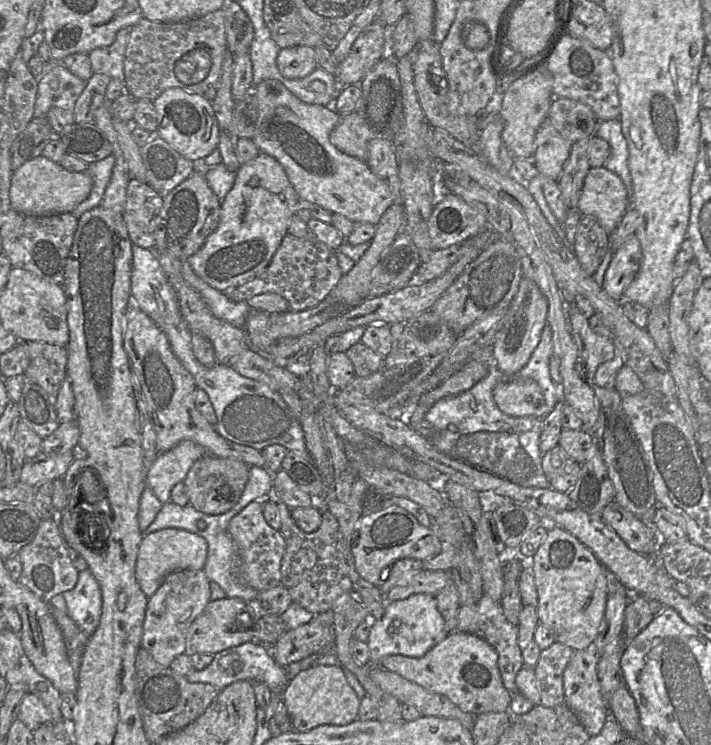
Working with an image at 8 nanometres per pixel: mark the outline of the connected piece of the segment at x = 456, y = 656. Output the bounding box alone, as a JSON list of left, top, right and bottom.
[379,631,512,716]

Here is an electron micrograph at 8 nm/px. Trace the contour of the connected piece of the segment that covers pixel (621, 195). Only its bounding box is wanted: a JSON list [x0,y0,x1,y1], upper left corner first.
[578,166,629,234]

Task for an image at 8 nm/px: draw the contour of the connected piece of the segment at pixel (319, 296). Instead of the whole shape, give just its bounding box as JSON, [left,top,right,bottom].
[227,233,342,310]

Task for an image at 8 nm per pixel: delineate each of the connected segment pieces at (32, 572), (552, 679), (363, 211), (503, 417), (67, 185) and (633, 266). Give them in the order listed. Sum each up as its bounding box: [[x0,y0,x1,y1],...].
[[16,519,79,602],[534,642,574,707],[251,79,393,225],[425,357,550,488],[11,156,93,216],[602,234,641,302]]

